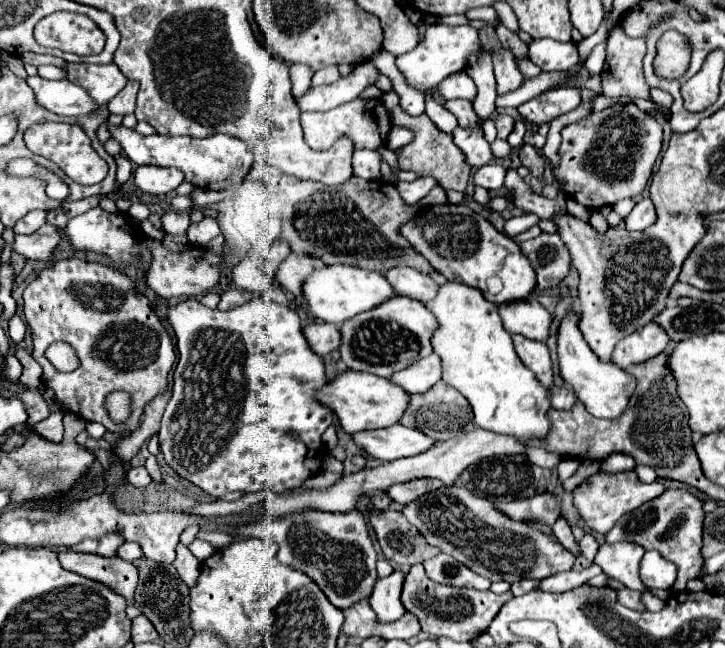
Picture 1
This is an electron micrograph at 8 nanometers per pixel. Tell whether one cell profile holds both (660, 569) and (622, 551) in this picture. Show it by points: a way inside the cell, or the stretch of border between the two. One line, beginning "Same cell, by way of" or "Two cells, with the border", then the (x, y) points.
Two cells, with the border (646, 551), (646, 554), (643, 556), (643, 559), (640, 563), (640, 579), (643, 581), (643, 584), (646, 587)

